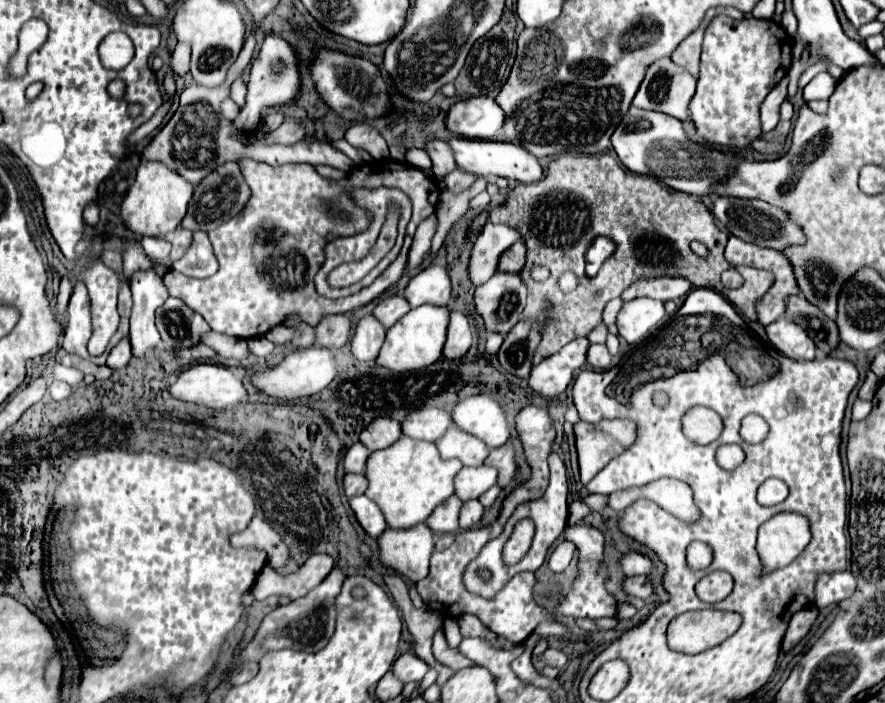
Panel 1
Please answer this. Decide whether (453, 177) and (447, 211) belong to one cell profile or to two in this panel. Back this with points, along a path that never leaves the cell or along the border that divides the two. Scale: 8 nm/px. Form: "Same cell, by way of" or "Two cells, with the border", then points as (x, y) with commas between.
Two cells, with the border (444, 190), (446, 192), (453, 192), (456, 195), (460, 194), (464, 190), (468, 189), (477, 180), (477, 178)

